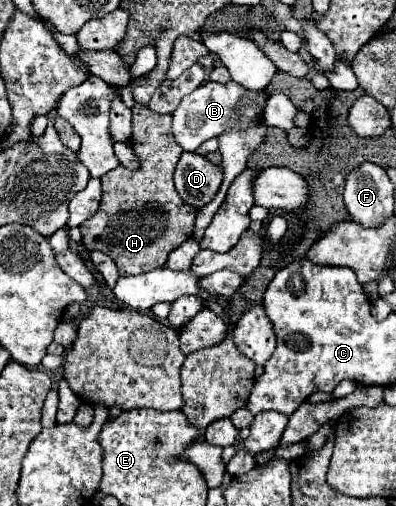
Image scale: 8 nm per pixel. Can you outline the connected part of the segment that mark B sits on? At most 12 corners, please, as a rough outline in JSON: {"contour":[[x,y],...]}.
{"contour":[[206,81],[172,115],[184,151],[248,129],[260,105],[236,81]]}

